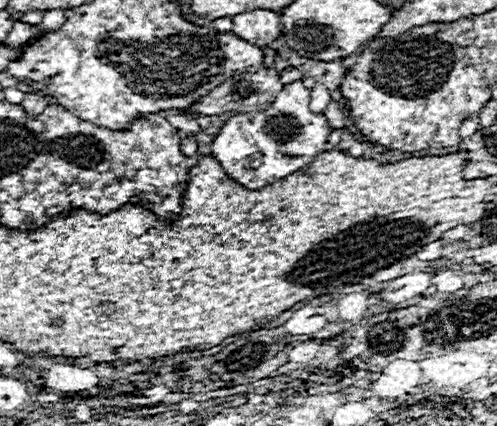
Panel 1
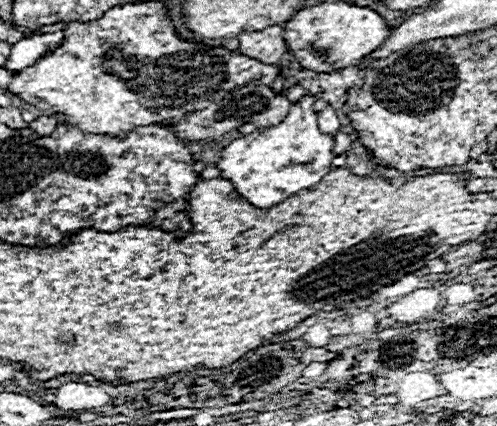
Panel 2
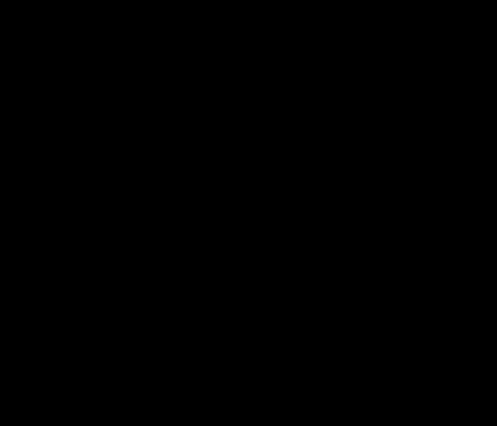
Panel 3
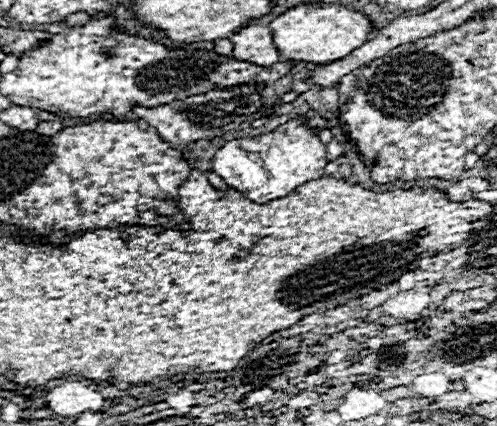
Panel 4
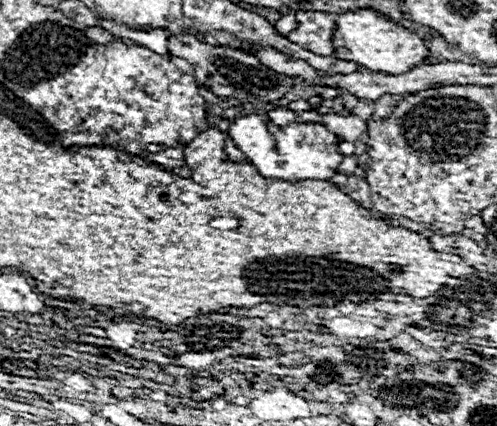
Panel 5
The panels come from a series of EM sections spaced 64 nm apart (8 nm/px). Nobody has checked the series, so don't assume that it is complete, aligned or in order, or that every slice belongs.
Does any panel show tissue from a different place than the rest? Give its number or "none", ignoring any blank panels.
none

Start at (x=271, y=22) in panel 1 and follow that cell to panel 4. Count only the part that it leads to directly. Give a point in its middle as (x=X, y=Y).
(x=254, y=44)

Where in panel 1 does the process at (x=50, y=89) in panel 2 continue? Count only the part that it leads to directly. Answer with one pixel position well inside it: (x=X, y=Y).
(x=131, y=53)

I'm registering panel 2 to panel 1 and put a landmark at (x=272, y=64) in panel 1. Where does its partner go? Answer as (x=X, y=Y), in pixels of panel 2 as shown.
(x=281, y=80)

